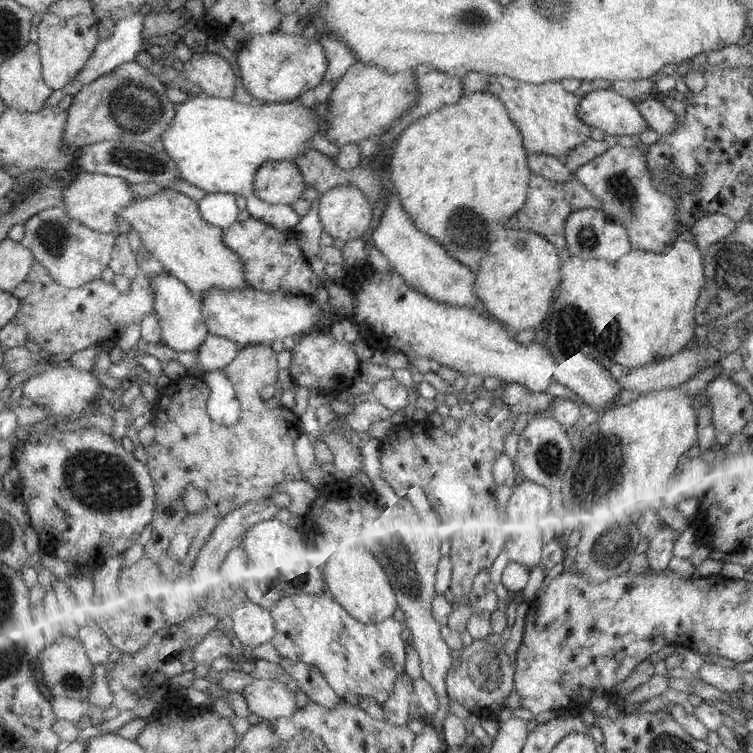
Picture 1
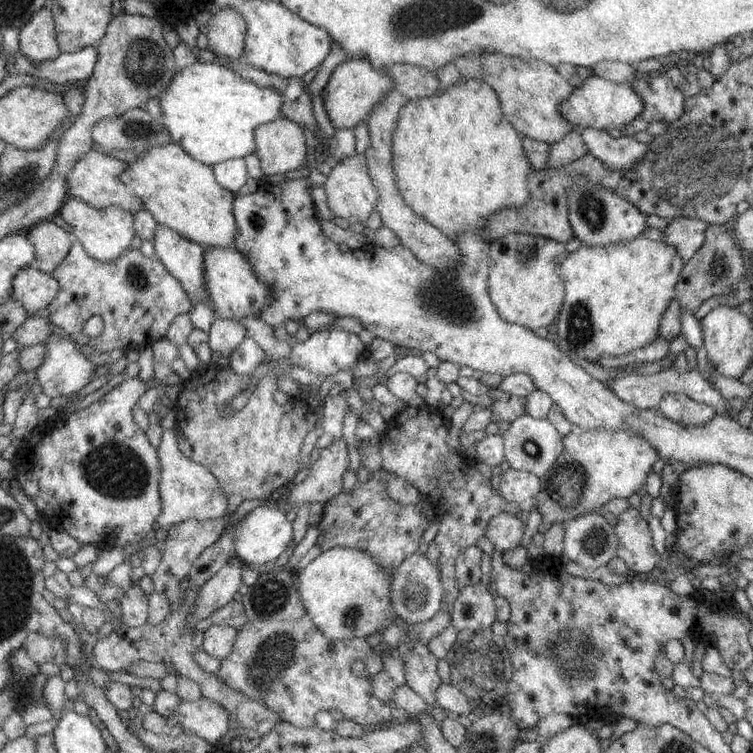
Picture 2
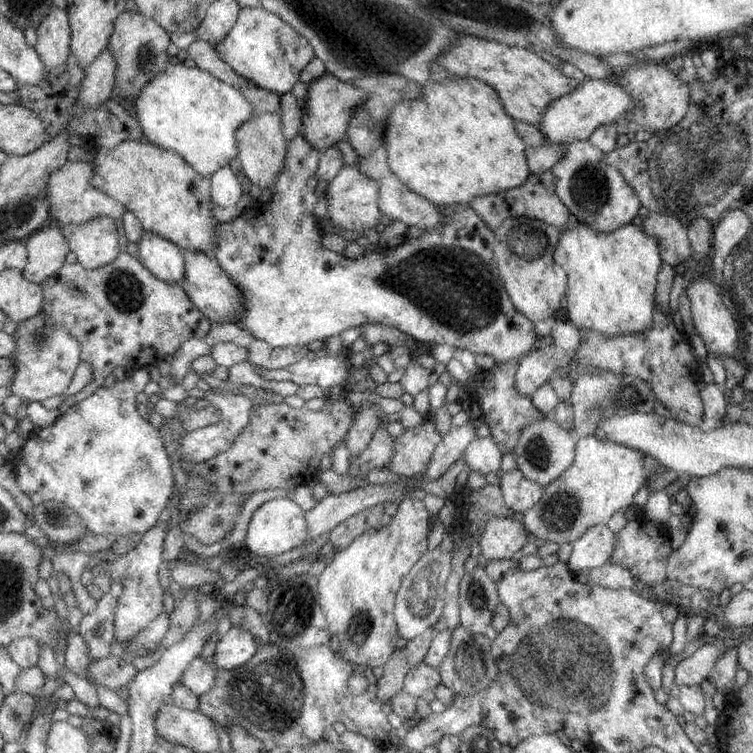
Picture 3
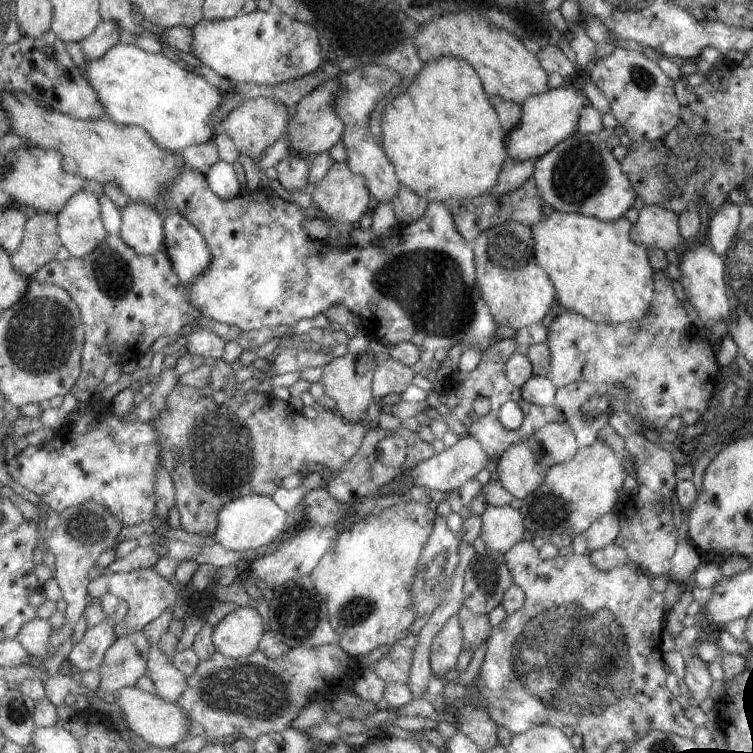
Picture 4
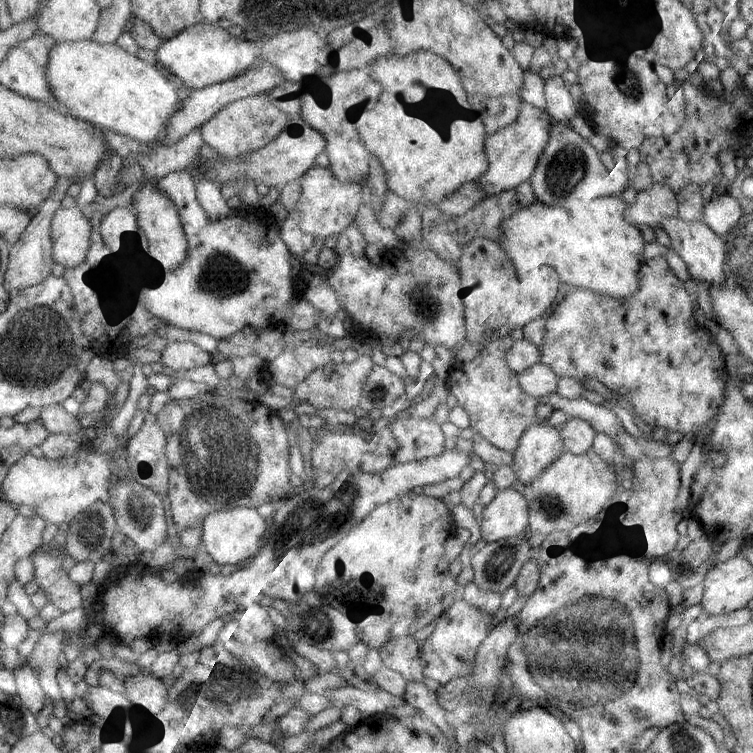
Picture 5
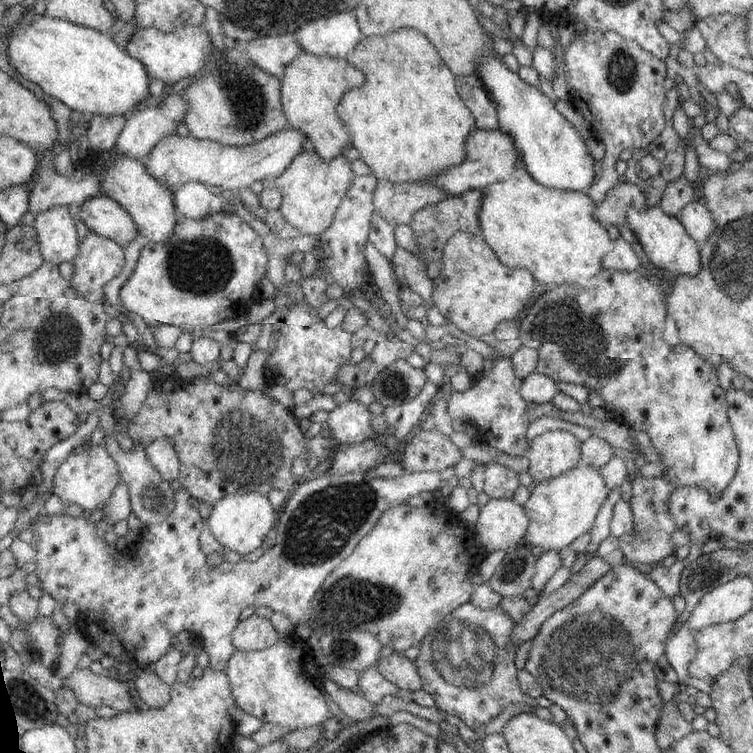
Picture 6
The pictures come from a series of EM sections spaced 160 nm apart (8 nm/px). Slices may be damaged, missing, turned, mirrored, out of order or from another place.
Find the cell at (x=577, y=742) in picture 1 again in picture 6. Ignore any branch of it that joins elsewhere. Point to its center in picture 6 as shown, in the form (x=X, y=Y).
(x=539, y=749)

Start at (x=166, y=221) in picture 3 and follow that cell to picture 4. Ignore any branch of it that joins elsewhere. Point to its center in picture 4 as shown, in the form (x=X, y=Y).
(x=98, y=149)

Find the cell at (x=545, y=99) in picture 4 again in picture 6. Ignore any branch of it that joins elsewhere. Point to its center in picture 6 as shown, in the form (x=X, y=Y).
(x=490, y=158)

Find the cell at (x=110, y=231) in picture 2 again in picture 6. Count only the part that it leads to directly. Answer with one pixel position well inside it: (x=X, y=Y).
(x=57, y=234)

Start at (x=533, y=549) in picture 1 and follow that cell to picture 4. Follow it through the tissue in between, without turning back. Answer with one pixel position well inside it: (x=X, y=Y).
(x=502, y=527)

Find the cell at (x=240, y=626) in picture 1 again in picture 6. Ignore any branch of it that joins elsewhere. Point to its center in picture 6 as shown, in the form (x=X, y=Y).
(x=255, y=633)

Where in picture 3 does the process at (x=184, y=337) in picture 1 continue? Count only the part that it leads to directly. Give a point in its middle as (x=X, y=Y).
(x=162, y=258)

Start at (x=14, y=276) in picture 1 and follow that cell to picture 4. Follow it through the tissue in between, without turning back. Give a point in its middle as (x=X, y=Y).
(x=42, y=242)

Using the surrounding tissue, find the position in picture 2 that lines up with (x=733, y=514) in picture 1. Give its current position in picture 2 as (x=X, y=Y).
(x=709, y=522)

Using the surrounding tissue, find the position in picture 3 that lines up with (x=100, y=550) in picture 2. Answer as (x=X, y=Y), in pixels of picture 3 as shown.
(x=105, y=550)

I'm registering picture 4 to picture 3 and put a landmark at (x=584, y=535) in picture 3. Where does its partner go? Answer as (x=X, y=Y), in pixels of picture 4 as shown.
(x=587, y=525)

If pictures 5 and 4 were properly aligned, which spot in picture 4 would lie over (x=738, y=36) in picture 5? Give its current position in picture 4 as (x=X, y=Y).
(x=731, y=46)

